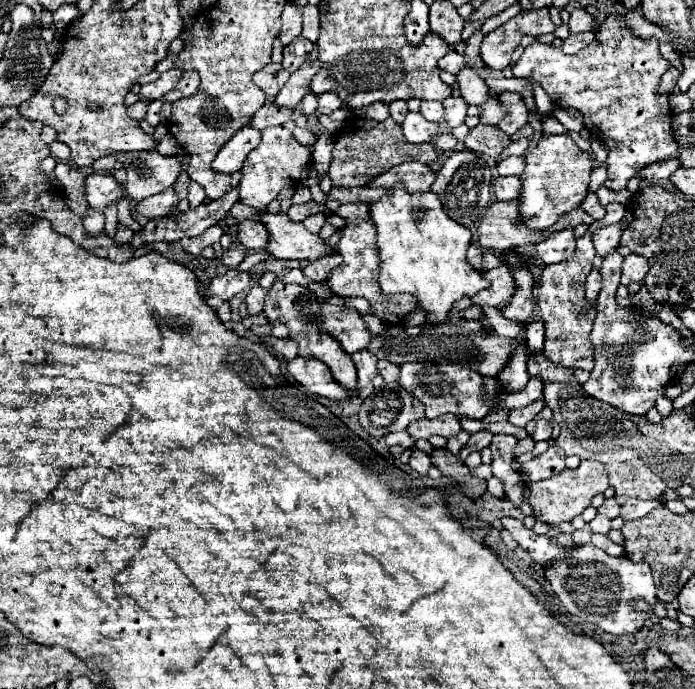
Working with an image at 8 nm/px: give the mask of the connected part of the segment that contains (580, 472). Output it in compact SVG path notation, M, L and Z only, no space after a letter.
M582 460L576 470L562 470L560 474L528 484L524 490L524 498L532 504L534 516L540 522L550 526L558 526L562 522L570 522L574 516L580 516L584 508L590 506L592 498L608 488L608 472L604 464L594 460Z

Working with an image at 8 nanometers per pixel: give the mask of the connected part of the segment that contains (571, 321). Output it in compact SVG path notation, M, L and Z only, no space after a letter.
M610 203L606 206L606 215L589 225L587 233L576 240L576 249L573 256L564 264L552 264L542 270L540 282L536 284L536 296L538 296L538 310L540 318L546 326L546 342L542 348L542 354L564 368L582 368L592 370L592 344L588 340L592 322L596 316L596 308L588 304L584 296L584 282L588 272L592 270L592 261L596 256L596 250L592 241L592 233L595 229L619 223L626 213L626 206L620 203Z

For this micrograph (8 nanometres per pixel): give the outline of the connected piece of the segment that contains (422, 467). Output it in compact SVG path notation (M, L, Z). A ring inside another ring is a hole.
M414 448L414 452L412 452L412 458L410 458L410 462L408 462L416 472L420 472L422 476L426 476L428 474L428 468L432 466L432 462L430 462L430 458L428 458L428 454L426 452L422 452L422 450L418 450L418 448Z

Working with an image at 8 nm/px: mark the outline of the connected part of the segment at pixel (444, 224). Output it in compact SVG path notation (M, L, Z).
M392 188L380 202L370 206L372 220L378 232L380 250L380 288L384 294L408 292L416 298L418 308L426 316L426 326L450 324L450 310L456 300L474 296L488 286L484 274L472 268L466 260L470 246L470 230L452 222L442 206L440 198L432 192L410 194L406 190Z

